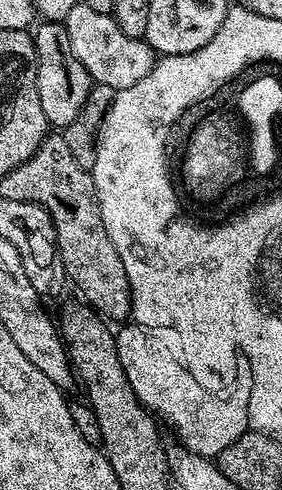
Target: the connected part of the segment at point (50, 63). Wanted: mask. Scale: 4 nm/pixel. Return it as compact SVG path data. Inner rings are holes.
M39 22L33 28L32 34L38 58L36 87L40 93L40 105L44 108L44 117L51 128L64 129L69 123L76 121L76 113L80 113L88 97L92 86L90 74L72 51L72 41L68 41L68 33L61 22Z

